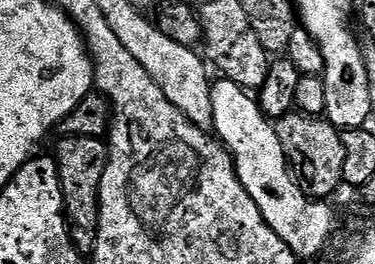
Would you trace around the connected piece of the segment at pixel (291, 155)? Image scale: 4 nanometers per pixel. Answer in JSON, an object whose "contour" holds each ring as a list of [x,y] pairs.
{"contour":[[[290,112],[276,119],[275,129],[279,136],[279,144],[283,144],[289,173],[293,175],[302,192],[314,200],[332,199],[337,185],[340,187],[343,182],[345,149],[341,131],[324,116],[316,118],[300,112]]]}

